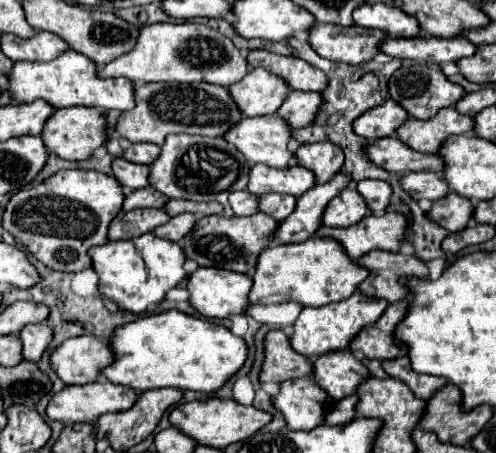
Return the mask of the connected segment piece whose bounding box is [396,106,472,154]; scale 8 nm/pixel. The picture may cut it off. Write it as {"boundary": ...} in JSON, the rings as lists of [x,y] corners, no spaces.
{"boundary":[[[448,106],[428,120],[408,118],[396,128],[396,138],[416,152],[436,154],[436,148],[440,148],[444,138],[468,132],[472,132],[472,118],[458,114],[452,106]]]}

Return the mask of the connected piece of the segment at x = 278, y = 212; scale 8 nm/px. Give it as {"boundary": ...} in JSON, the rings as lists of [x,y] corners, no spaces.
{"boundary":[[[268,192],[258,196],[258,210],[272,216],[274,220],[284,220],[294,210],[294,206],[296,206],[296,198],[288,194]]]}

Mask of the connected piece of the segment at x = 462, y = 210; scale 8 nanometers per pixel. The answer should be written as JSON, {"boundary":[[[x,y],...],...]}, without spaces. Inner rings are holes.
{"boundary":[[[454,192],[446,194],[444,198],[432,202],[432,208],[426,212],[428,218],[448,232],[460,232],[460,228],[468,226],[472,218],[472,204],[464,200],[464,196],[456,196]]]}

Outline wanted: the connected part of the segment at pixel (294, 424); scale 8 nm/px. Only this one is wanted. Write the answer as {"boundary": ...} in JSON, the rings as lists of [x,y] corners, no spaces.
{"boundary":[[[312,378],[280,382],[280,390],[272,398],[272,404],[278,412],[282,412],[286,421],[281,434],[289,430],[308,430],[318,426],[324,420],[326,402],[326,392],[320,390]]]}

